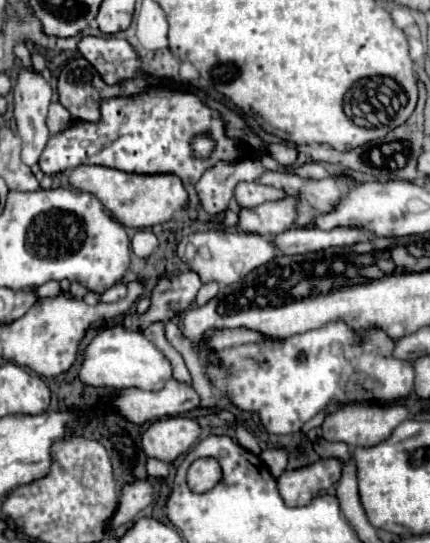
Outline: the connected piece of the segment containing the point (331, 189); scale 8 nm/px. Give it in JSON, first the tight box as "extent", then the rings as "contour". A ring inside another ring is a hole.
{"extent":[258,171,342,227],"contour":[[[266,171],[258,181],[262,185],[276,185],[284,191],[286,191],[286,183],[290,183],[292,191],[302,195],[300,205],[298,205],[298,219],[296,219],[298,227],[314,225],[316,217],[334,211],[334,207],[338,205],[340,197],[342,197],[340,187],[332,177],[320,179],[320,181],[310,181],[310,179],[302,179],[298,175]]]}

